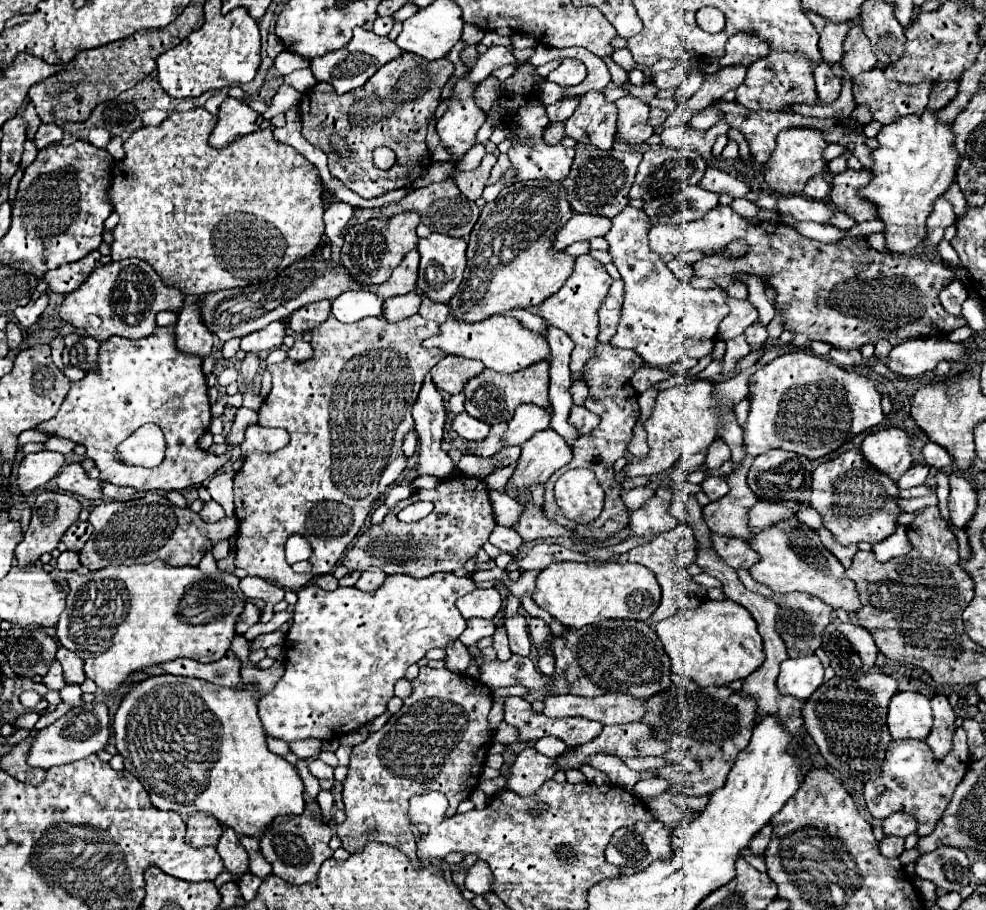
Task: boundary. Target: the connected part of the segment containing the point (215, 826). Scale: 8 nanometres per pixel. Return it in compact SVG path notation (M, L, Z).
M196 813L190 815L186 821L186 843L192 847L214 847L218 843L218 837L222 833L220 823L216 823L216 819L212 819L212 815L204 815L204 813Z

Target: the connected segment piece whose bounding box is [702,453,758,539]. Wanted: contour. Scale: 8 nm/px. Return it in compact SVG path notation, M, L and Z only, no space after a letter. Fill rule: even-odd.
M754 455L744 457L744 461L738 465L736 471L732 471L728 475L728 485L730 491L718 499L708 503L702 509L704 521L710 527L710 531L716 533L724 533L730 537L740 537L740 539L750 539L750 531L748 531L748 509L758 501L756 495L752 495L752 489L746 483L746 475L748 475L748 467L754 463Z

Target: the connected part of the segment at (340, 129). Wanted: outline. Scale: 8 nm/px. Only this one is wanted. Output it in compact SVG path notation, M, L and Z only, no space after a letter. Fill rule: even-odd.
M404 53L402 57L382 65L380 71L376 71L362 87L358 87L350 93L338 95L330 83L318 83L306 97L308 111L306 111L306 115L300 117L302 119L302 135L308 139L308 143L312 143L314 147L318 147L320 151L324 151L328 155L330 173L334 177L338 177L348 189L352 189L354 193L358 193L364 199L384 195L386 191L410 187L430 167L430 155L428 155L428 147L426 147L428 123L430 123L430 117L434 115L438 103L442 101L440 93L442 93L444 85L448 83L448 79L452 77L452 73L454 73L454 65L446 57L428 61L428 59L420 59L418 55ZM332 135L340 135L346 141L348 153L340 155L332 147L332 143L330 143ZM376 147L388 147L396 153L394 167L390 167L388 171L382 171L372 163L372 151Z

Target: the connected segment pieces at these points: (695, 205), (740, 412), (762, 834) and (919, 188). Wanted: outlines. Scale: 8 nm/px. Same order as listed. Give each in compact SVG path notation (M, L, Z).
M688 185L674 195L656 197L644 201L644 213L650 219L650 225L676 225L688 223L704 217L712 207L718 205L718 195L702 189L700 185Z
M746 397L746 399L742 399L742 401L734 407L734 413L736 413L738 425L740 425L742 429L744 429L744 423L748 423L748 407L750 407L750 403L752 403L752 399Z
M770 825L762 827L762 831L758 831L758 833L752 837L752 843L750 843L752 853L762 855L764 849L768 847L768 843L770 843L770 835L772 835L772 827L770 827Z
M924 109L920 115L904 115L882 127L878 137L880 147L872 151L876 165L870 169L874 179L860 189L864 199L878 205L878 219L886 223L884 237L890 251L914 251L926 239L926 219L934 199L940 197L956 177L960 155L954 147L950 123L936 119L936 113Z

